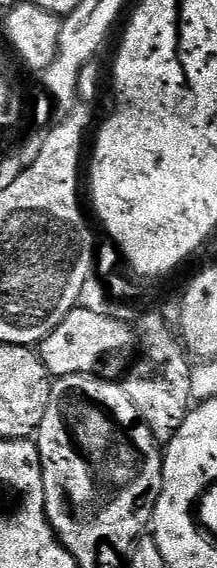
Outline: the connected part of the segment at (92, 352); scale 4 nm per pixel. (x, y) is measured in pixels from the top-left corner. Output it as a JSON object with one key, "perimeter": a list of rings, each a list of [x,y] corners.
{"perimeter":[[[77,308],[73,312],[69,312],[69,316],[58,329],[52,332],[44,342],[38,343],[37,353],[43,359],[47,371],[56,379],[96,373],[102,362],[102,377],[118,379],[120,377],[118,374],[123,369],[124,373],[128,369],[129,363],[136,357],[135,334],[125,323],[118,322],[117,319],[110,318],[109,315],[102,314],[99,310],[83,309]]]}

